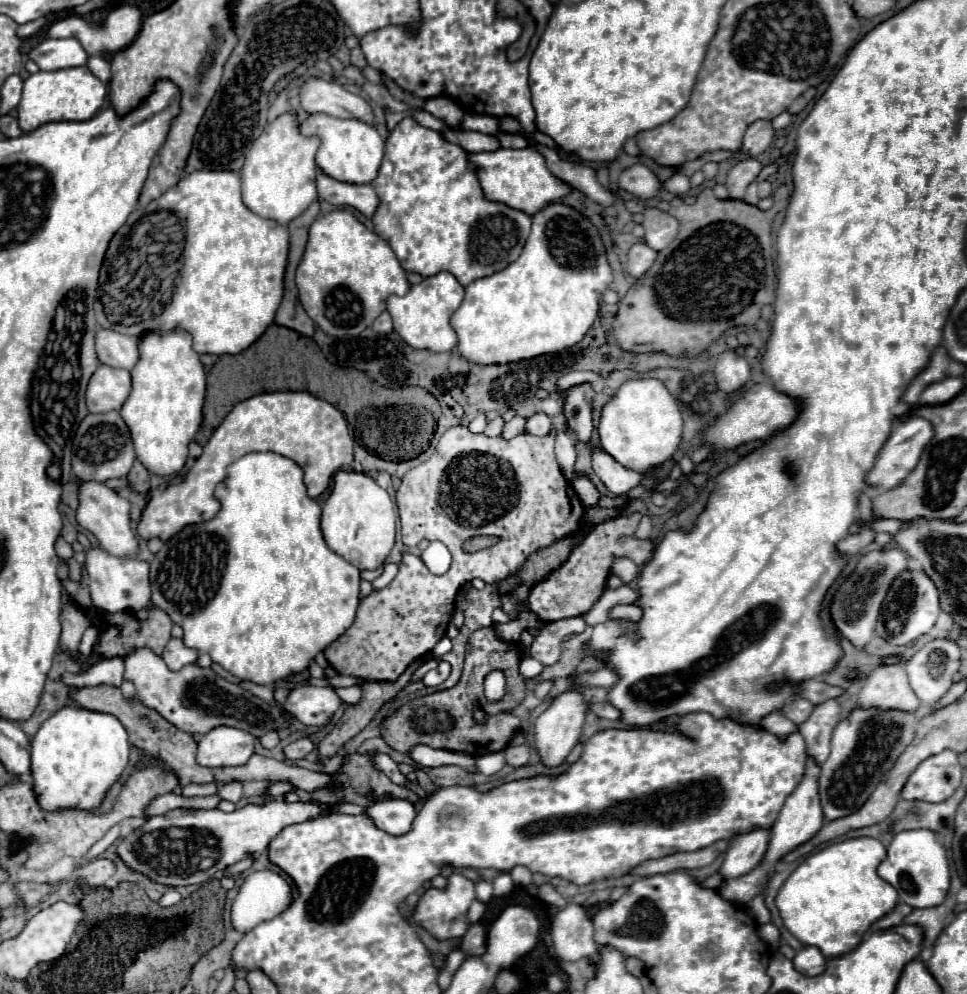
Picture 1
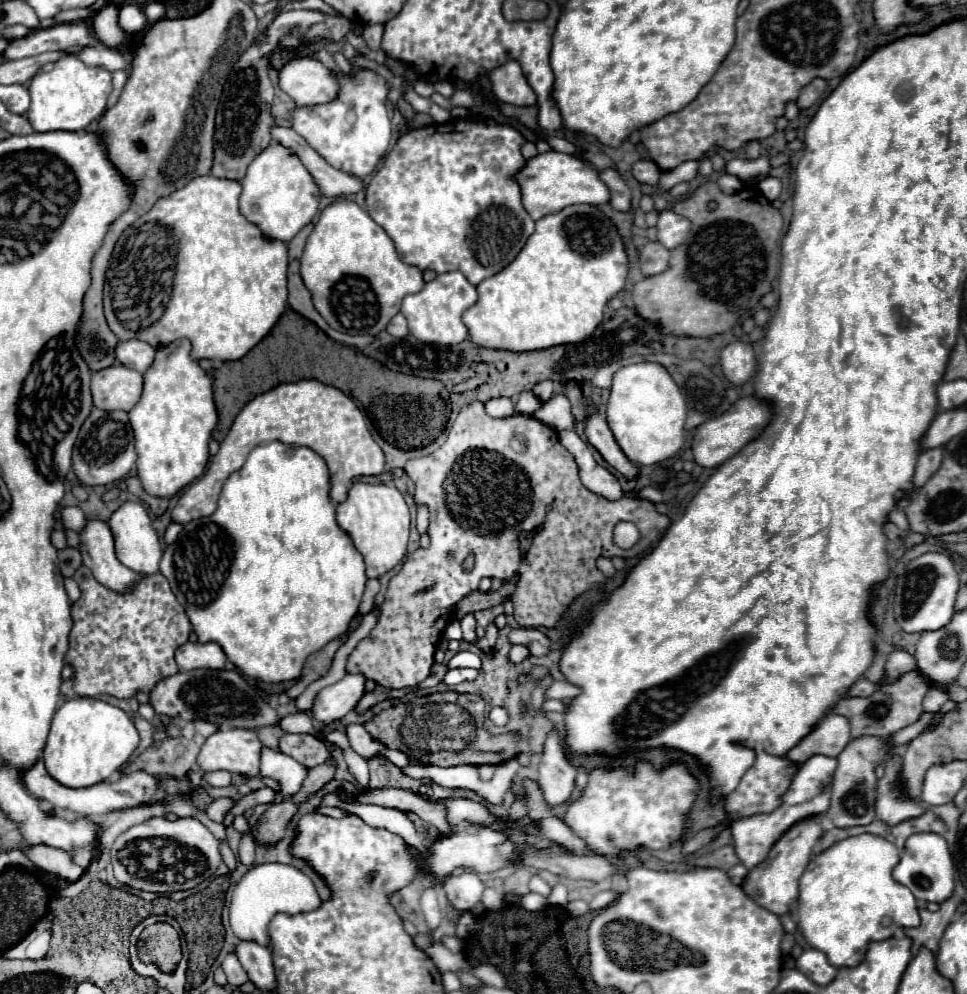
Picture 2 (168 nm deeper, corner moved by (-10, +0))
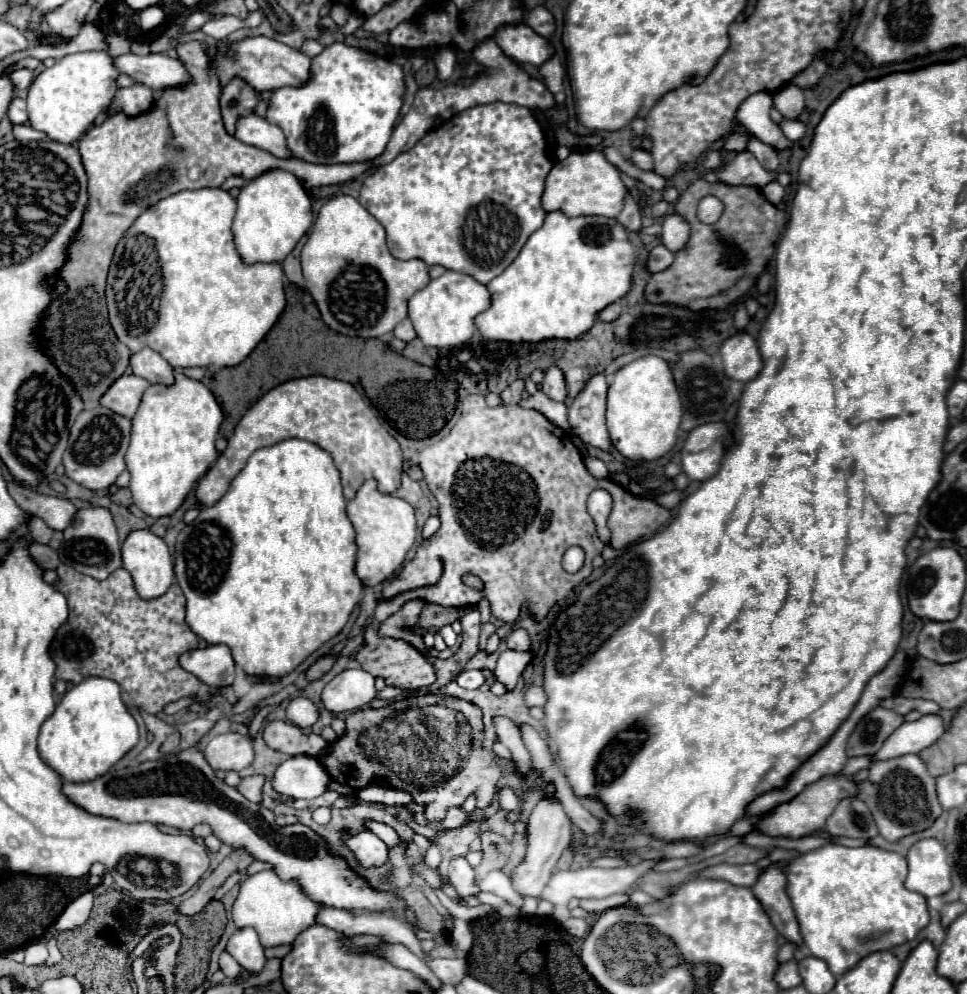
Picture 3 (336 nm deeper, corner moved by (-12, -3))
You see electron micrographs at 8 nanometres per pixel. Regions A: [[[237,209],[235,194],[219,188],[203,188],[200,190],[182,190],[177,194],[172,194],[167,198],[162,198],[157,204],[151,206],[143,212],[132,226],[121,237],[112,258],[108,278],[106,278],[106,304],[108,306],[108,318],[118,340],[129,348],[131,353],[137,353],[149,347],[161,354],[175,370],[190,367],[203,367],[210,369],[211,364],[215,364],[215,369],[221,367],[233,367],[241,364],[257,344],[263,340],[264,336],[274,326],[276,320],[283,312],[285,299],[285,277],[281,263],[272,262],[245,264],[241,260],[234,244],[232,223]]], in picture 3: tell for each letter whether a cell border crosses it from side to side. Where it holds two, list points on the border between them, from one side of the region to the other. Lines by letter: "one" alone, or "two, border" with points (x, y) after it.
A: one

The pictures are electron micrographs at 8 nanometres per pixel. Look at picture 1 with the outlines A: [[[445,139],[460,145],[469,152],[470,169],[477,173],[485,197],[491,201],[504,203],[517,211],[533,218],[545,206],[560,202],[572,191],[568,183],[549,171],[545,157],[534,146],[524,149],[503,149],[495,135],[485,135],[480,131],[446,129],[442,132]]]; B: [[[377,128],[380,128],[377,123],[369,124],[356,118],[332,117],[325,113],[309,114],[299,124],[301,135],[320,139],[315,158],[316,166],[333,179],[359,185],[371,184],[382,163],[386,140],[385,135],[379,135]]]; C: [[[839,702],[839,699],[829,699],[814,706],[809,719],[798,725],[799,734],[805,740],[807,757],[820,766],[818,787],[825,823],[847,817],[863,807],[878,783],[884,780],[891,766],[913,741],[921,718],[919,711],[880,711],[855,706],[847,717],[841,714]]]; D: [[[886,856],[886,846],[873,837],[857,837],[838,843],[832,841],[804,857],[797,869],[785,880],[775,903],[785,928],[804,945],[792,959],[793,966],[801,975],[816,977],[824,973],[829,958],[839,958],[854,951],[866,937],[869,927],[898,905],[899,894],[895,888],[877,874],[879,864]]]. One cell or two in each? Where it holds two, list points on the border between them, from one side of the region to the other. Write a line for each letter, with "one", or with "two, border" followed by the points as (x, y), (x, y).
A: two, border (502, 148), (485, 151), (469, 154)
B: one
C: two, border (843, 715), (832, 730), (829, 754), (820, 766)
D: two, border (804, 946), (814, 946), (827, 960)

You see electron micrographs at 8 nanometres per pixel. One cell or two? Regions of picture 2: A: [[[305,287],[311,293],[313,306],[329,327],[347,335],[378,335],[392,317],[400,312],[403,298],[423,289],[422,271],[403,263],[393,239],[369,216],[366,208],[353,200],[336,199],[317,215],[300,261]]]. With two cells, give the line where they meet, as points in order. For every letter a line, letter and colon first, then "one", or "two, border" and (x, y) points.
A: one

